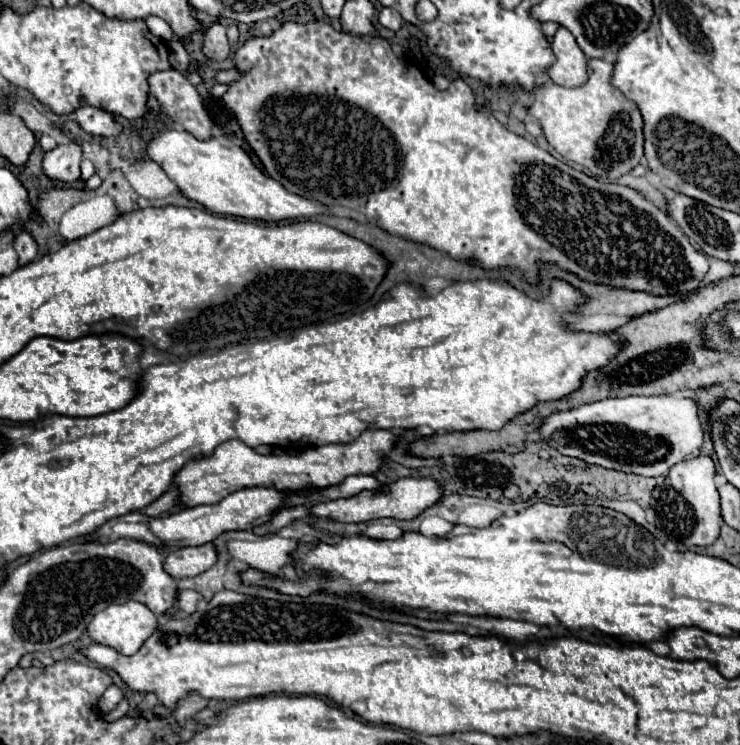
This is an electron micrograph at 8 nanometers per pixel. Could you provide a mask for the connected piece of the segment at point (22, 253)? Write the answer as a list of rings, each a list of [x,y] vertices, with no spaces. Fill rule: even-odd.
[[[25,232],[15,238],[15,252],[19,254],[19,266],[27,266],[37,260],[37,244]]]

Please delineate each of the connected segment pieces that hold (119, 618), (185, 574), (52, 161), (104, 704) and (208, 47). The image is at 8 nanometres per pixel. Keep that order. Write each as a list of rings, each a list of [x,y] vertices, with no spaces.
[[[129,600],[125,604],[111,604],[103,612],[95,614],[87,632],[93,642],[131,656],[155,632],[155,626],[155,614],[145,604]]]
[[[203,544],[203,546],[187,546],[179,548],[165,558],[165,572],[173,576],[175,580],[197,576],[211,568],[217,560],[213,544]]]
[[[77,142],[59,144],[57,148],[45,152],[43,170],[49,180],[71,184],[79,178],[81,164],[81,146]]]
[[[111,684],[107,690],[105,690],[105,694],[101,696],[101,700],[99,700],[99,704],[97,704],[97,708],[99,708],[99,712],[101,714],[107,714],[107,712],[111,712],[119,702],[121,702],[121,698],[123,698],[123,692],[121,692],[121,688],[117,688],[115,684]]]
[[[213,24],[205,30],[205,38],[203,38],[203,52],[207,58],[221,62],[231,54],[231,46],[227,42],[225,36],[225,26],[221,24]]]

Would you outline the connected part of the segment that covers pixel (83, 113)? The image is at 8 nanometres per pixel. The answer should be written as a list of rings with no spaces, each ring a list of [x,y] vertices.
[[[93,106],[79,108],[77,116],[79,116],[79,126],[95,136],[119,136],[125,130],[123,124],[111,112]]]

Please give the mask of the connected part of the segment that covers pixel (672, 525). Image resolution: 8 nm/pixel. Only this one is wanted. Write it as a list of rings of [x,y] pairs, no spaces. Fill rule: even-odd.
[[[709,456],[689,458],[675,464],[665,482],[653,490],[651,502],[651,522],[655,528],[665,532],[677,544],[685,548],[703,548],[717,540],[721,528],[721,510],[719,510],[719,492],[715,488],[715,464]]]

